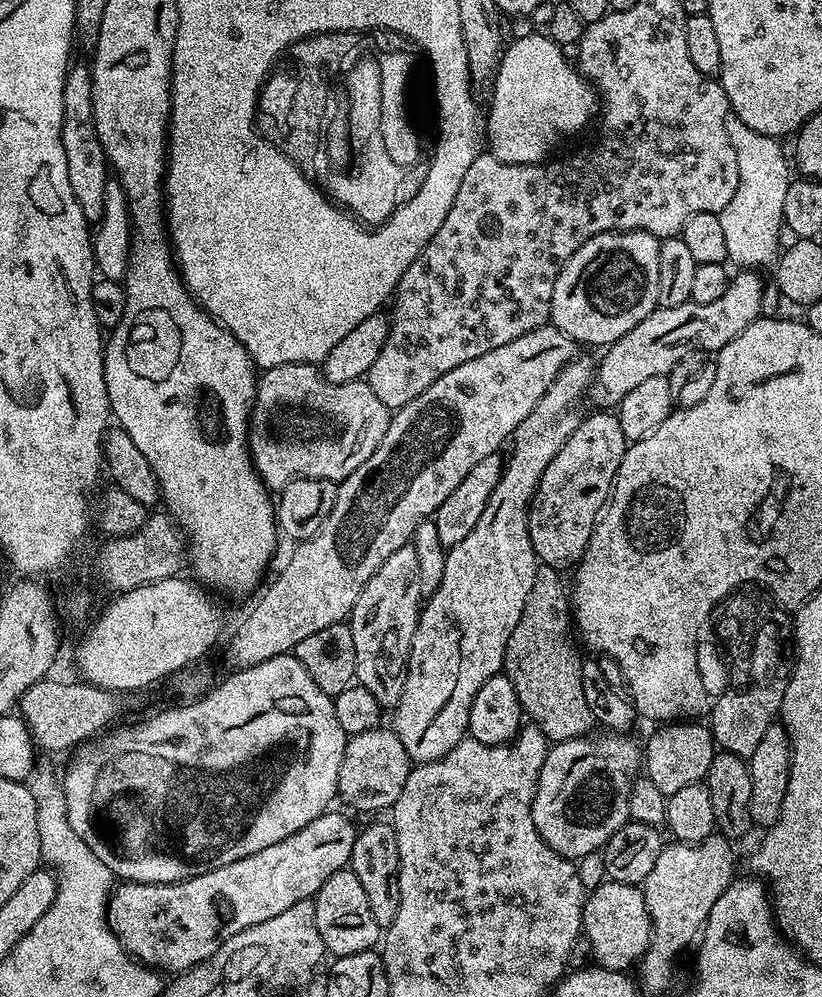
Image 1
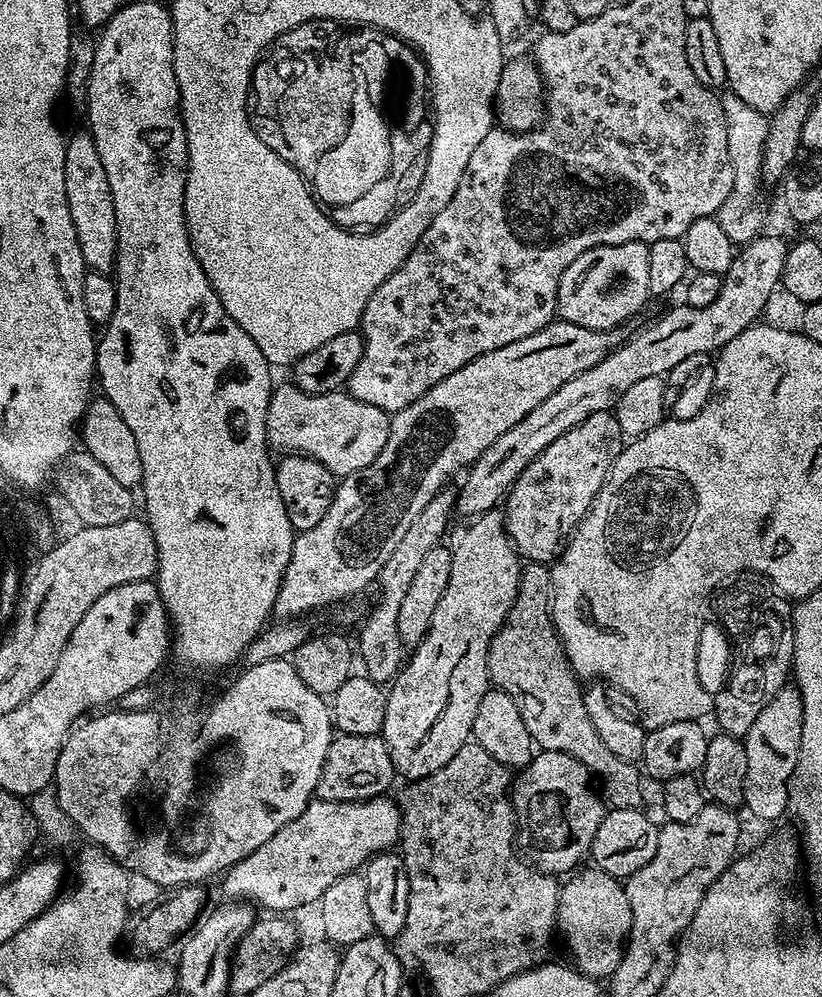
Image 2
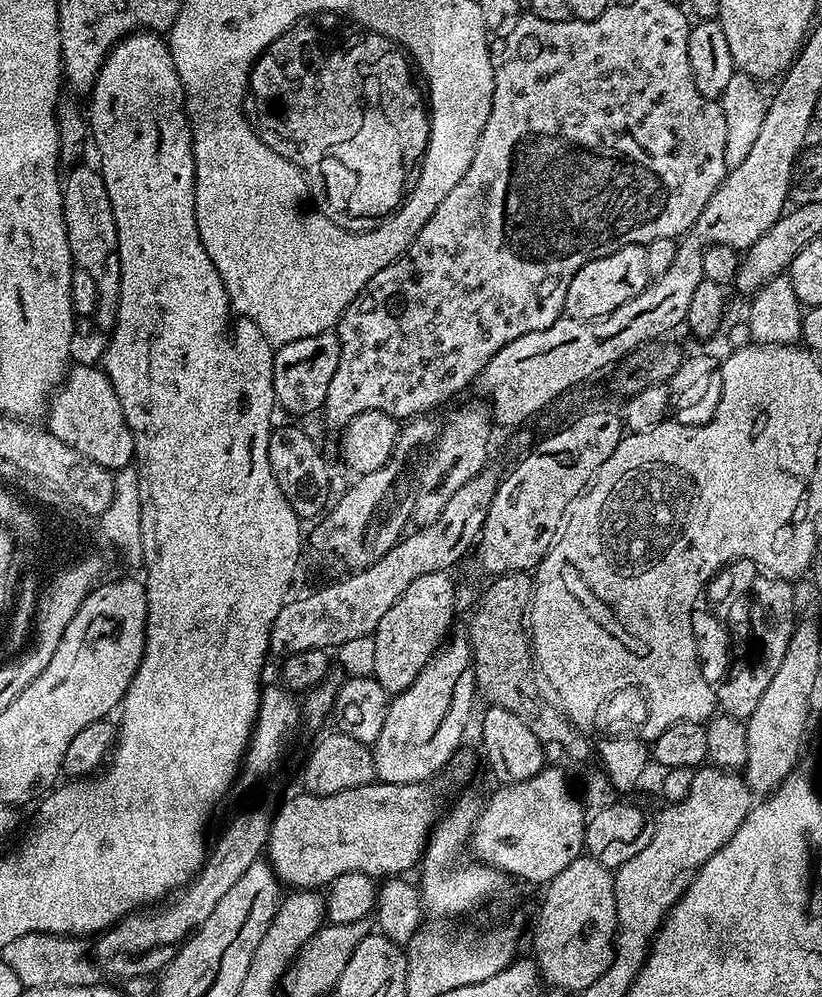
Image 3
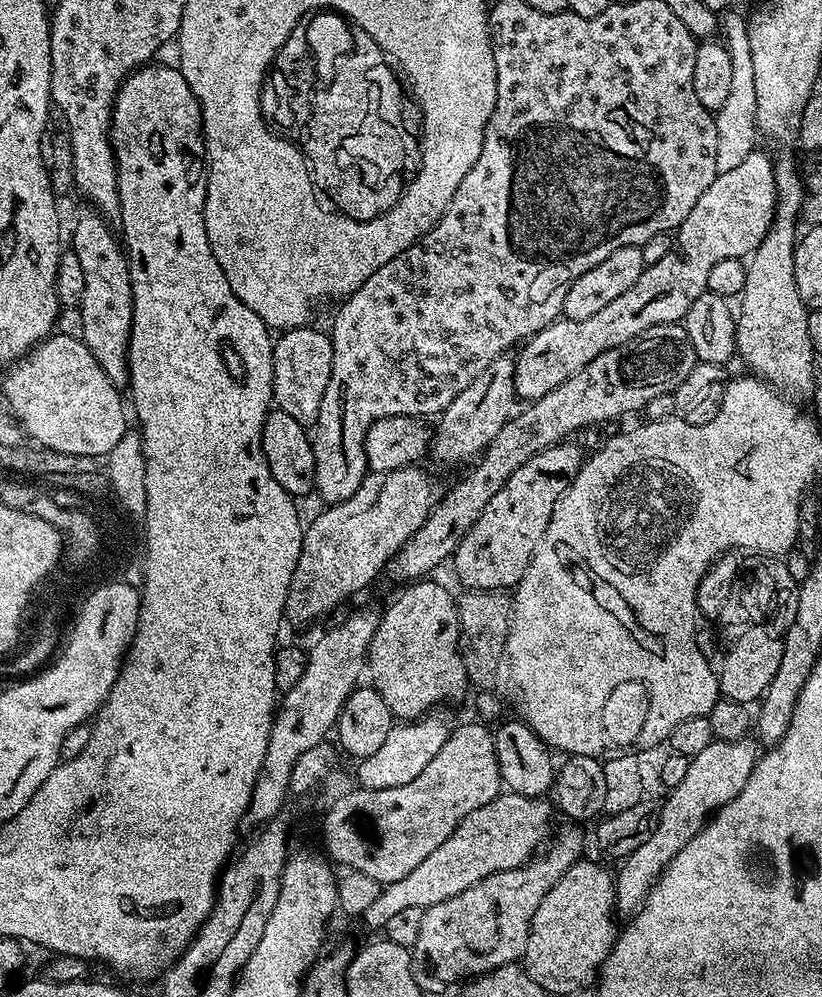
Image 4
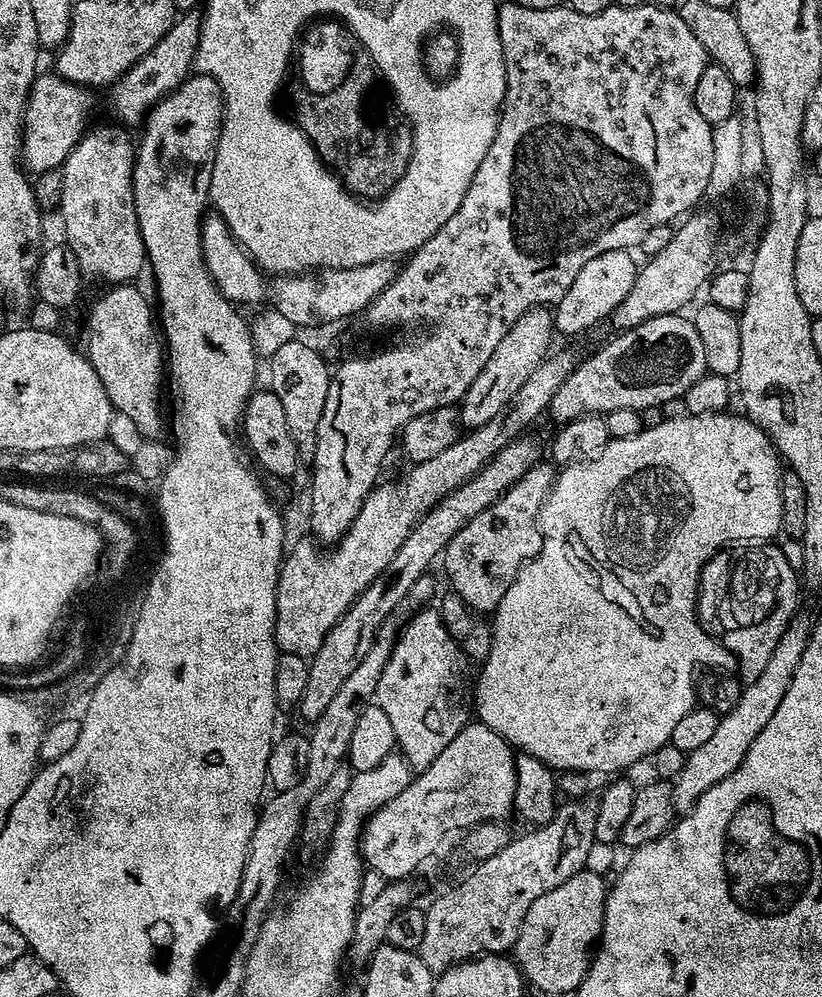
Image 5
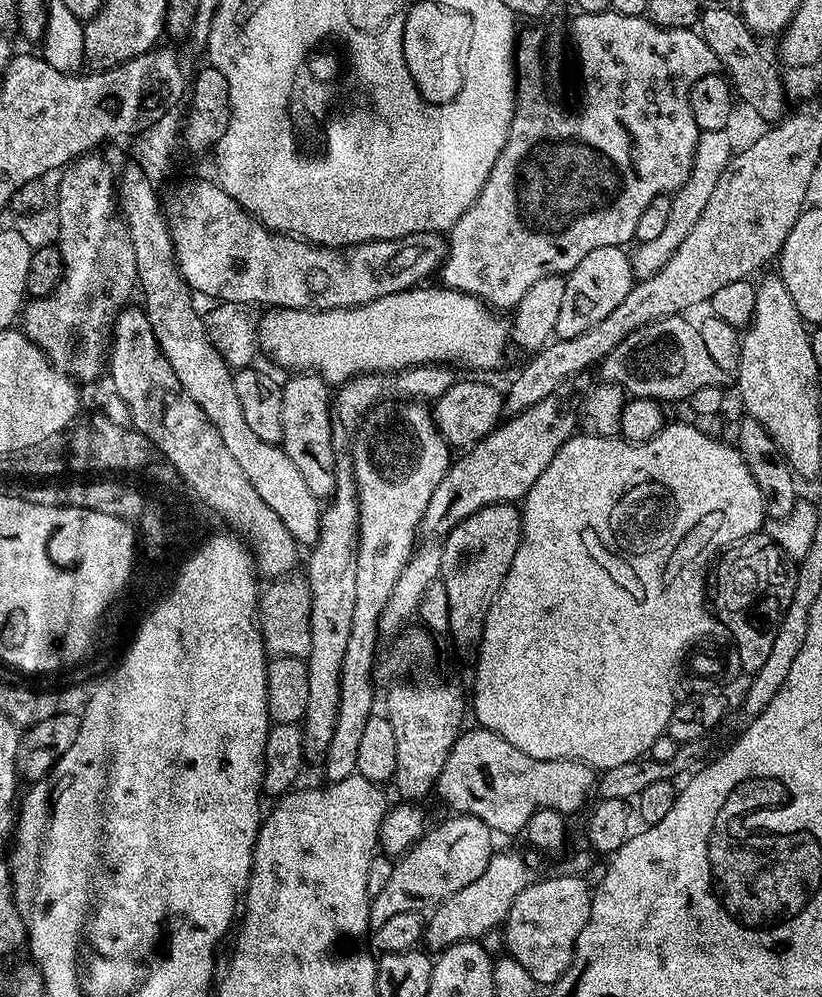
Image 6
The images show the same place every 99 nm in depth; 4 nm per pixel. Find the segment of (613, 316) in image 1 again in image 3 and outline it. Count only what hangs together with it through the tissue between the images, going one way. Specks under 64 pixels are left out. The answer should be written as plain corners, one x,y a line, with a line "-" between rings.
627,244
602,258
594,258
570,278
566,290
564,312
573,320
597,320
610,310
618,310
622,302
630,302
649,282
646,270
646,250
643,244

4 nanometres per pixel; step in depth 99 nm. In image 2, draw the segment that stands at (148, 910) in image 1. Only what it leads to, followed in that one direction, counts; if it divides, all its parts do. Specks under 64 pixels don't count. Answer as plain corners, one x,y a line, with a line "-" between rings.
382,795
350,802
319,798
309,800
306,810
286,822
286,826
282,826
282,830
278,830
278,834
274,834
270,842
258,846
258,850
254,850
223,873
227,899
232,902
251,901
261,909
269,908
267,911
272,914
292,914
288,912
295,908
304,908
307,904
315,905
322,898
322,894
326,894
326,889
332,883
338,882
338,878
342,878
347,872
363,869
370,857
389,851
399,841
400,810
395,799
388,799
387,795

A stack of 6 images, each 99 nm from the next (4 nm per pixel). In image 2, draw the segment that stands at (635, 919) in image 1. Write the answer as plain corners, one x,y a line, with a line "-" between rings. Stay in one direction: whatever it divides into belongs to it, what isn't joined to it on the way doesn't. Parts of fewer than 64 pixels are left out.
588,866
585,872
580,871
573,871
563,881
556,927
568,943
571,963
591,980
603,981
611,978
614,970
618,970
618,962
622,962
628,931
632,928
632,911
623,883
617,877
595,866

